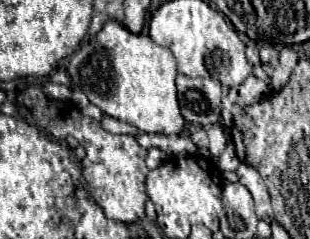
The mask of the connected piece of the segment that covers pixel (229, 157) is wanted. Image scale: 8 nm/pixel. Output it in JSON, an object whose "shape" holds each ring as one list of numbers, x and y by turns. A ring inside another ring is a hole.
{"shape":[[227,147,227,149,221,153,217,165,219,165,221,171,235,171,235,169,239,167,239,159,237,159,237,155,235,155,235,147]]}

